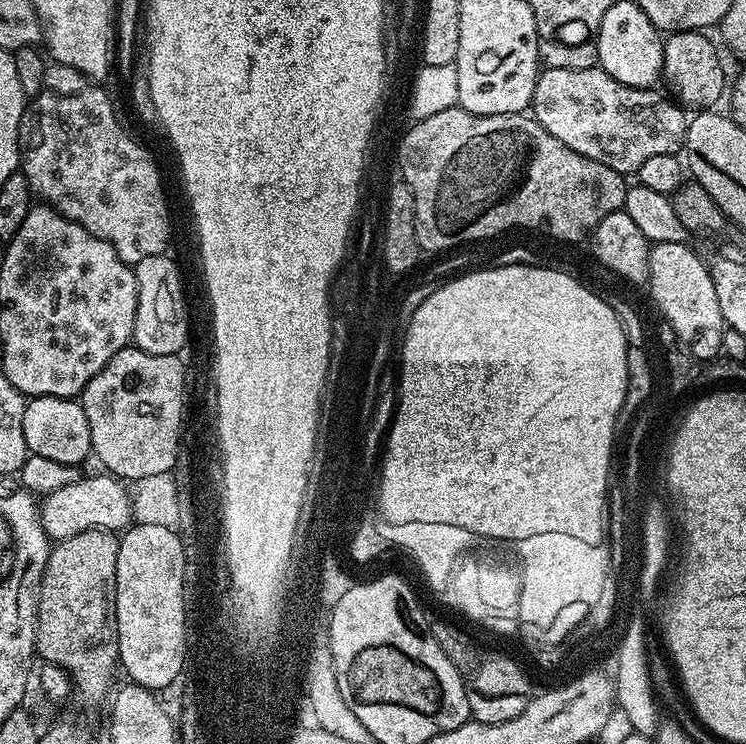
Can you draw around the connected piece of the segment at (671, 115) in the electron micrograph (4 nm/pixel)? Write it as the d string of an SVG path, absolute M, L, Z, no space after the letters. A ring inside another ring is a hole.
M599 66L586 70L543 69L536 78L530 115L540 123L542 130L554 134L554 138L558 138L562 146L570 146L570 150L594 162L602 162L610 166L610 170L636 174L639 173L642 162L658 154L677 155L684 147L689 117L675 99L663 92L664 97L656 91L655 87L626 86L618 82L618 78L606 74Z

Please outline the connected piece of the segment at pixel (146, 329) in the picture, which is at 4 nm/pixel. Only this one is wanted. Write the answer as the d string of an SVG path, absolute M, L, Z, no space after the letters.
M165 254L162 256L151 256L150 258L142 258L142 262L138 262L134 265L136 270L136 282L138 286L138 310L134 314L134 330L132 331L132 344L137 348L146 350L146 354L162 354L163 356L175 356L177 354L183 353L183 348L188 344L188 310L190 314L190 304L184 301L184 284L180 281L182 279L182 268L181 265L175 264L171 260L171 255Z

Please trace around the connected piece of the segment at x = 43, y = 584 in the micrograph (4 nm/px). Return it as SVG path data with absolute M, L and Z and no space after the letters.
M102 528L94 530L86 530L82 534L74 534L74 538L66 538L59 541L49 551L48 561L46 562L46 570L40 578L40 594L36 602L36 651L35 655L40 656L44 664L53 664L56 667L61 667L62 670L69 673L75 691L81 692L84 696L93 696L94 699L100 700L104 695L109 695L108 687L112 684L112 679L115 678L116 672L118 676L118 665L120 655L118 654L118 630L116 629L116 566L118 564L118 546L120 541L117 533L107 531Z

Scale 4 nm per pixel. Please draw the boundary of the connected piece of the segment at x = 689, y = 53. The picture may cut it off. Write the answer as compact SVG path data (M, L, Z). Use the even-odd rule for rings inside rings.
M701 31L695 32L676 32L671 33L664 40L663 50L663 70L661 72L664 82L667 82L669 93L685 108L694 112L703 111L715 107L715 104L725 95L728 86L728 77L726 78L718 52L715 46L705 37Z

